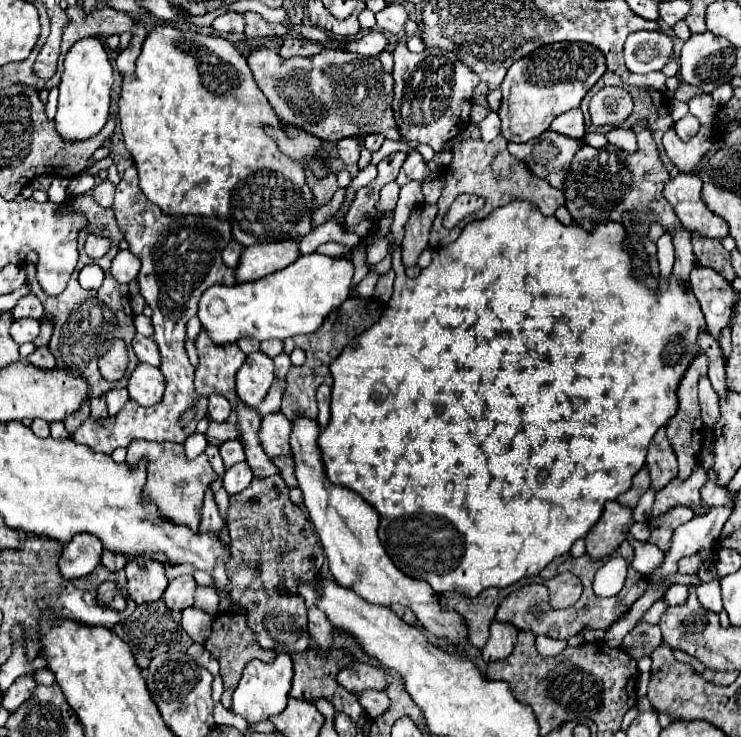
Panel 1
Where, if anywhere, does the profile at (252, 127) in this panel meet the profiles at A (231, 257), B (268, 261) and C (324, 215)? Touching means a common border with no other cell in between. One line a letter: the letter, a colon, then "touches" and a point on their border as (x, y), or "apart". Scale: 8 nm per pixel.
A: touches (239, 243)
B: touches (272, 242)
C: touches (310, 219)

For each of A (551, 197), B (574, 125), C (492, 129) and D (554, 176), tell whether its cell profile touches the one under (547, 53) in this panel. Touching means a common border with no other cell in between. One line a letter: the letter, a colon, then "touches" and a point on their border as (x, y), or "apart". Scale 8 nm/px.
A: touches (503, 137)
B: touches (562, 113)
C: touches (499, 122)
D: touches (530, 139)

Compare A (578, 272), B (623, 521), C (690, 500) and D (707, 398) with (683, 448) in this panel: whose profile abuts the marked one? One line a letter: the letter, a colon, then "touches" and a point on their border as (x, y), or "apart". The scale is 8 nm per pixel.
A: touches (678, 387)
B: apart
C: touches (689, 476)
D: touches (699, 402)

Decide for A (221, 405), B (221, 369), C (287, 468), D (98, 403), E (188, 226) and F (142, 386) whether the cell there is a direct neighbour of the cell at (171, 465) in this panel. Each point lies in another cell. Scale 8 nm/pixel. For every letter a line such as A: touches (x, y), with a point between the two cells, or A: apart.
A: apart
B: apart
C: apart
D: apart
E: touches (155, 440)
F: apart

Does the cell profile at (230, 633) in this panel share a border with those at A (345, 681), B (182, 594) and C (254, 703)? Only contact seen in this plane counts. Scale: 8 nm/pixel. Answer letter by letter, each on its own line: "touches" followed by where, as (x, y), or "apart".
A: apart
B: apart
C: touches (242, 675)

